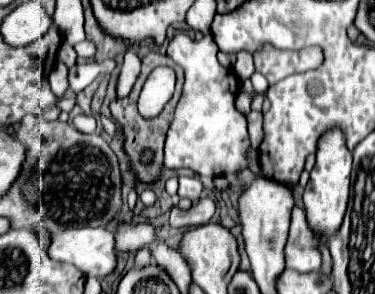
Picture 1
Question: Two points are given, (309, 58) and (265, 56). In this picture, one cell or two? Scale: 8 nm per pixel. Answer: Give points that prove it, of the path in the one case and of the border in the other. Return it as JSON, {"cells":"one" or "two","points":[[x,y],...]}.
{"cells":"one","points":[[296,64],[290,54]]}

